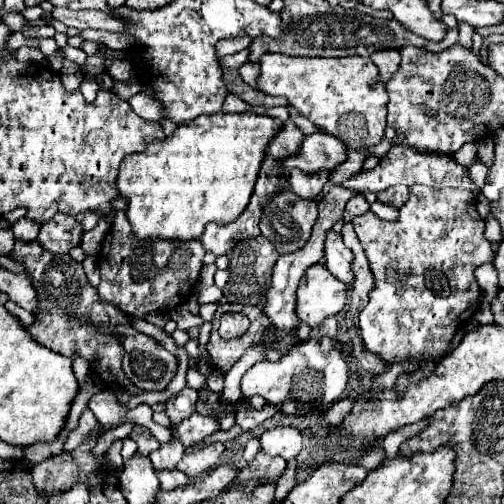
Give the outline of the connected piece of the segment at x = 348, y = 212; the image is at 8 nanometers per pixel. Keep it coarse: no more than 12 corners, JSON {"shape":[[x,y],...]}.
{"shape":[[354,194],[344,210],[344,222],[370,208],[362,194]]}

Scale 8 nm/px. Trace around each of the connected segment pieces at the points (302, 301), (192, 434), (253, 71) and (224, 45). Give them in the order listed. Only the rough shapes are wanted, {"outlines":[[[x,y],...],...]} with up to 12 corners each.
{"outlines":[[[322,264],[306,270],[296,316],[316,328],[346,304],[346,286]],[[194,412],[172,430],[184,446],[220,430],[212,418]],[[244,62],[238,72],[244,82],[256,86],[258,64]],[[248,36],[220,40],[216,54],[220,58],[226,54],[248,48],[252,38]]]}

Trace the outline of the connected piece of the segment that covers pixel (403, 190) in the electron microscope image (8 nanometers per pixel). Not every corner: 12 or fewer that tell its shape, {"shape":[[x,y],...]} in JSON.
{"shape":[[390,186],[378,194],[384,204],[400,208],[408,200],[406,186]]}

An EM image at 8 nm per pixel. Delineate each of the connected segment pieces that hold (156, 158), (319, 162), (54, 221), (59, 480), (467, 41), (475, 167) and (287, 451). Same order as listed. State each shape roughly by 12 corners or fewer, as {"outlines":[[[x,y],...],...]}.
{"outlines":[[[202,114],[124,158],[140,240],[248,206],[280,120]],[[310,134],[298,154],[280,160],[282,174],[334,170],[346,146],[330,134]],[[54,214],[36,240],[48,252],[80,246],[84,228],[74,216]],[[60,452],[32,466],[36,492],[50,500],[76,480],[72,452]],[[458,26],[458,42],[472,48],[472,26]],[[482,162],[468,166],[468,176],[476,186],[484,186],[488,168]],[[270,428],[260,436],[264,454],[292,460],[302,450],[298,428]]]}

